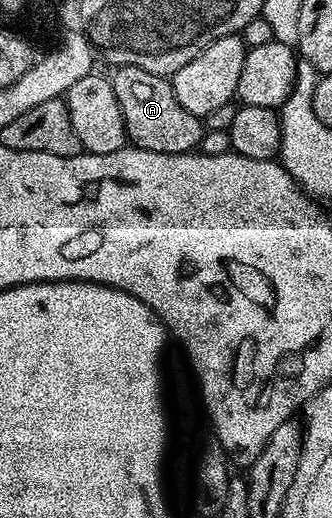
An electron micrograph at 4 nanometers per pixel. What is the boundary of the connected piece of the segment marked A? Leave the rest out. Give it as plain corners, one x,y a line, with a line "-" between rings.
120,67
113,73
116,101
120,103
120,113
124,113
126,138
133,146
152,153
189,155
201,144
203,120
176,101
173,82
167,76
135,67

